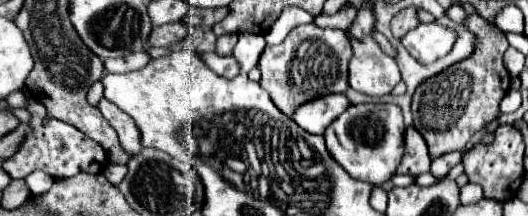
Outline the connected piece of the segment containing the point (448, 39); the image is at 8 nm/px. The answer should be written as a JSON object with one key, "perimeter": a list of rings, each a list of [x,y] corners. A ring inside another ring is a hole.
{"perimeter":[[[436,22],[432,24],[420,24],[414,30],[410,30],[400,42],[402,46],[420,62],[430,64],[436,58],[450,52],[454,44],[454,34]]]}

